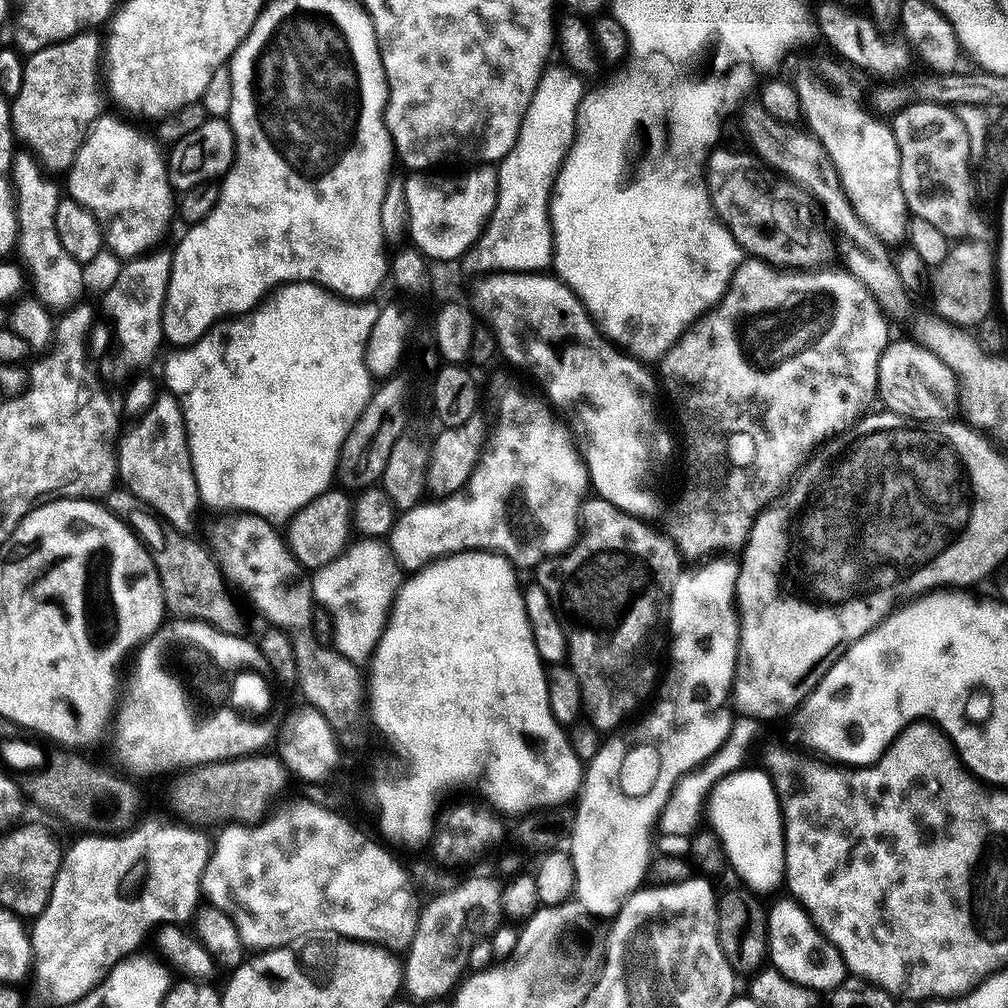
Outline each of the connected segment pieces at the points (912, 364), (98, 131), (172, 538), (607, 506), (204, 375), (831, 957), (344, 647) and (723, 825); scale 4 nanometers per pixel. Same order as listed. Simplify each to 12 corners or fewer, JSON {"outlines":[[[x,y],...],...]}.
{"outlines":[[[915,339],[878,362],[887,411],[952,420],[962,400],[950,366]],[[102,114],[66,170],[107,251],[155,249],[174,189],[157,137]],[[136,506],[171,617],[232,635],[242,616],[213,555]],[[610,502],[534,568],[587,723],[653,695],[682,557]],[[281,284],[164,360],[205,509],[333,487],[380,308]],[[793,898],[766,912],[767,959],[820,994],[845,983],[840,951]],[[360,538],[311,577],[336,651],[371,661],[402,585]],[[744,766],[706,818],[753,893],[785,883],[784,818],[767,771]]]}

